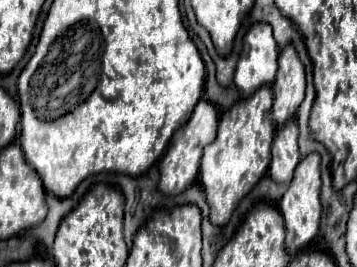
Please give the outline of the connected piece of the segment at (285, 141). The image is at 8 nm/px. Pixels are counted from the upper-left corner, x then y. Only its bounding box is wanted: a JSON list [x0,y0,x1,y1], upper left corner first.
[270,122,300,184]

